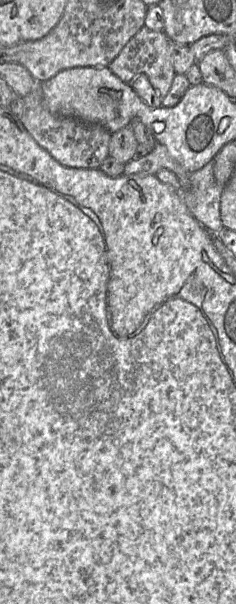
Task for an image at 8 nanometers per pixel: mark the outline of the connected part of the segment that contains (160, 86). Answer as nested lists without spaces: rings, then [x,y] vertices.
[[[143,26],[123,47],[108,68],[124,83],[130,84],[133,79],[145,74],[154,91],[162,100],[168,93],[176,75],[172,63],[172,41],[162,31],[153,31]]]

